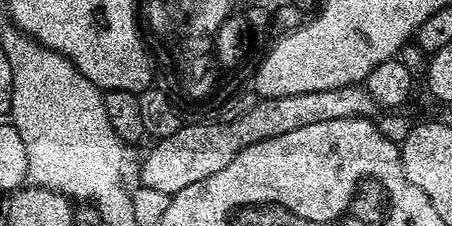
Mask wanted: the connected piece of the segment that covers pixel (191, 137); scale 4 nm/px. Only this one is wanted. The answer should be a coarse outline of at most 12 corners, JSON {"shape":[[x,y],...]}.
{"shape":[[360,84],[260,98],[238,120],[181,124],[153,141],[143,189],[171,196],[222,172],[242,148],[372,118]]}

